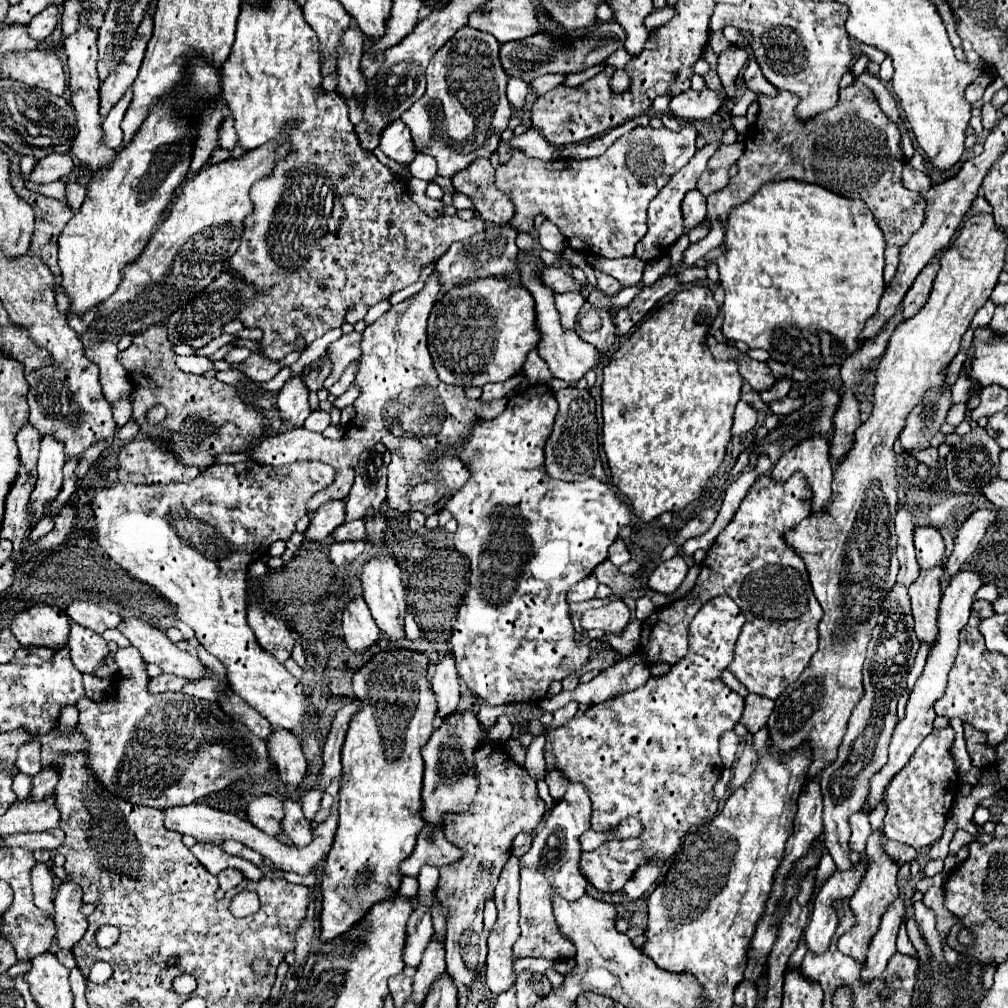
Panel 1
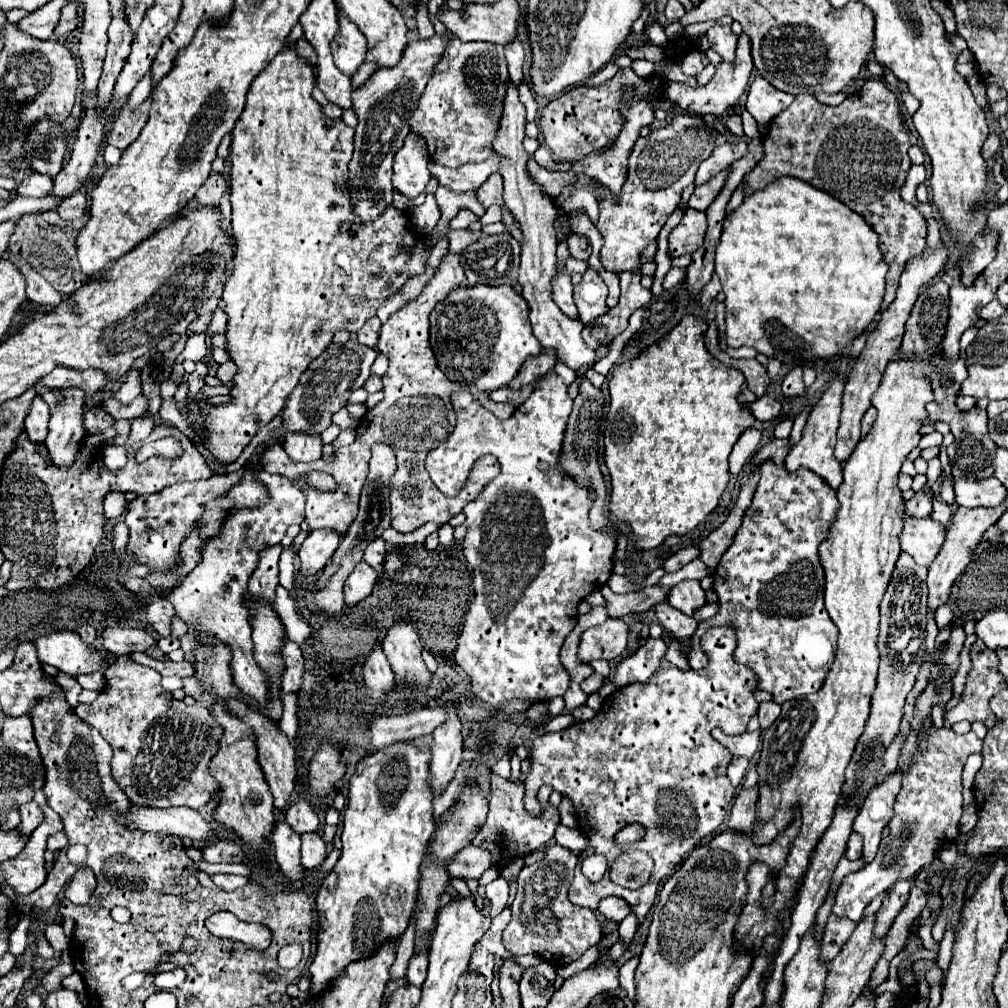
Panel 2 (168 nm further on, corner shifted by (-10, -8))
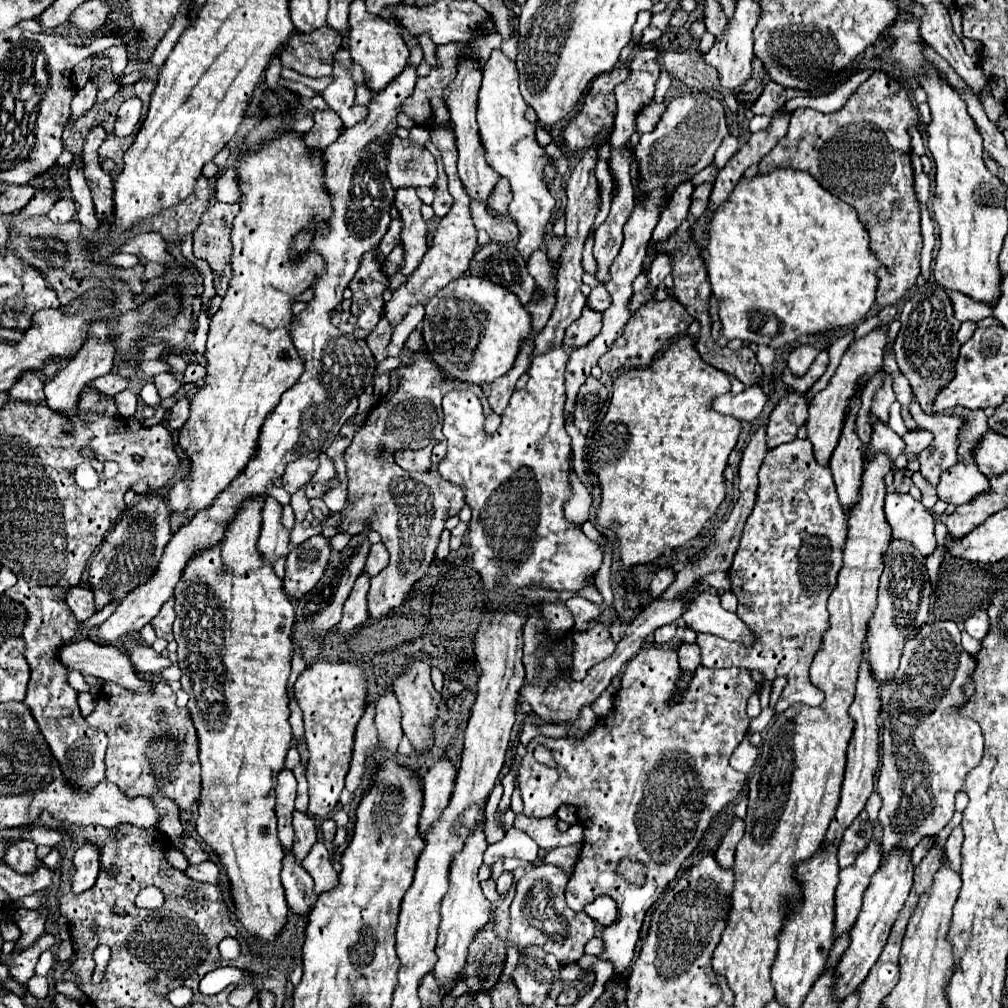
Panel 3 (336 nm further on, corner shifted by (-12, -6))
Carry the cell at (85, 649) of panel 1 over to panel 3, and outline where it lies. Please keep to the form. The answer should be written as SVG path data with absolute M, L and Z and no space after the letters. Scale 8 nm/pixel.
M76 584L76 588L68 590L66 604L70 606L70 610L74 612L74 616L80 622L84 622L86 618L90 618L96 612L94 610L94 594L88 586L82 586L82 584Z

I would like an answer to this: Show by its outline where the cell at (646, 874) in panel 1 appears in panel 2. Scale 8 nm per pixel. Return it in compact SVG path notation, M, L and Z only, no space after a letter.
M628 914L628 916L620 922L620 940L624 940L626 944L630 944L636 928L638 928L638 918L636 918L636 914Z

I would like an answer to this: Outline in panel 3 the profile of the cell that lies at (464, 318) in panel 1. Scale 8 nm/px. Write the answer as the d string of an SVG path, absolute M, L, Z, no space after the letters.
M460 276L444 286L440 292L436 292L436 296L428 300L426 316L422 320L424 342L434 362L444 368L452 378L468 384L494 382L496 378L504 376L512 368L520 344L530 334L530 330L530 314L520 304L518 296L498 284L492 284L490 280L480 280L478 276Z

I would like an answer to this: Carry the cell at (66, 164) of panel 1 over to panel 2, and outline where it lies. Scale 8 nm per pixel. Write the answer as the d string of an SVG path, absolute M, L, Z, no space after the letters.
M34 172L18 184L16 192L18 192L18 196L48 196L52 188L54 188L54 178L52 176Z

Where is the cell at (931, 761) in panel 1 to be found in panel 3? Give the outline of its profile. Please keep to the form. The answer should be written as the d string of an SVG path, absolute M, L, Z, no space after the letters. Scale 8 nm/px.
M938 620L918 628L918 632L906 640L900 656L900 666L892 674L890 684L880 684L882 700L882 764L878 772L876 788L882 796L880 822L884 826L884 856L892 848L912 850L922 838L936 836L954 814L954 796L960 792L966 774L982 760L982 732L980 726L962 716L956 708L966 704L964 684L976 668L974 658L960 644L960 628L956 622Z

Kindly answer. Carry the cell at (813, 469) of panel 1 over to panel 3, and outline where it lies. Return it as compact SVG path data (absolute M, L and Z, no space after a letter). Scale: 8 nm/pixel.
M876 328L876 330L868 332L866 336L858 338L856 342L852 342L848 346L848 350L844 352L842 362L840 362L836 374L830 378L828 386L812 398L810 408L808 408L810 416L806 420L806 426L808 426L808 440L814 446L814 456L816 456L818 464L826 466L830 462L830 456L832 456L832 452L838 444L838 438L840 438L840 432L842 432L842 426L844 426L848 404L856 396L858 386L862 382L870 380L878 370L882 370L882 352L888 346L888 342L890 342L890 338L888 338L886 328Z

